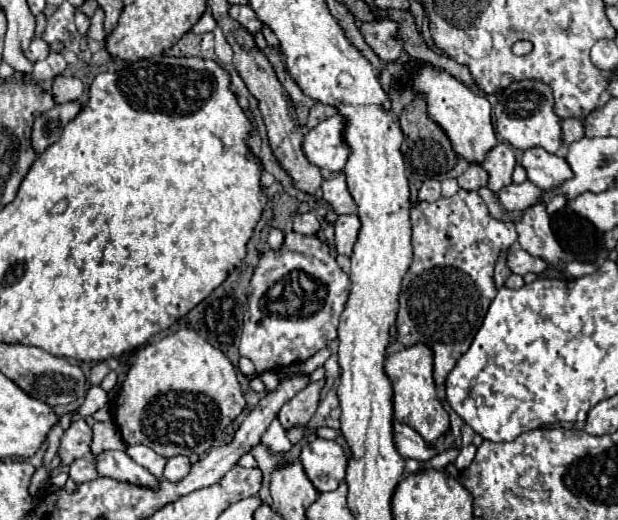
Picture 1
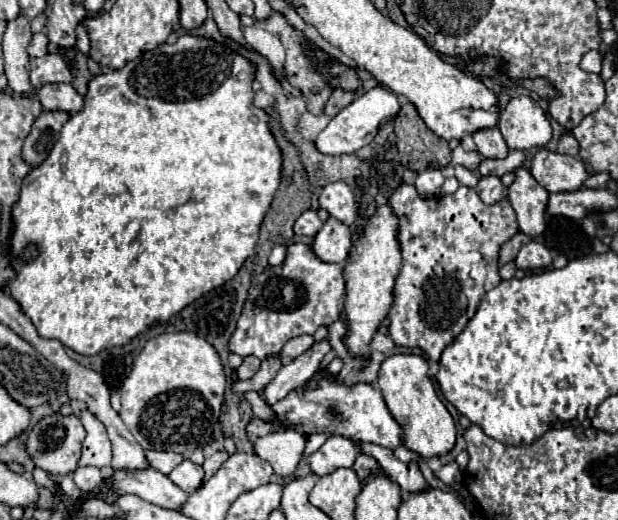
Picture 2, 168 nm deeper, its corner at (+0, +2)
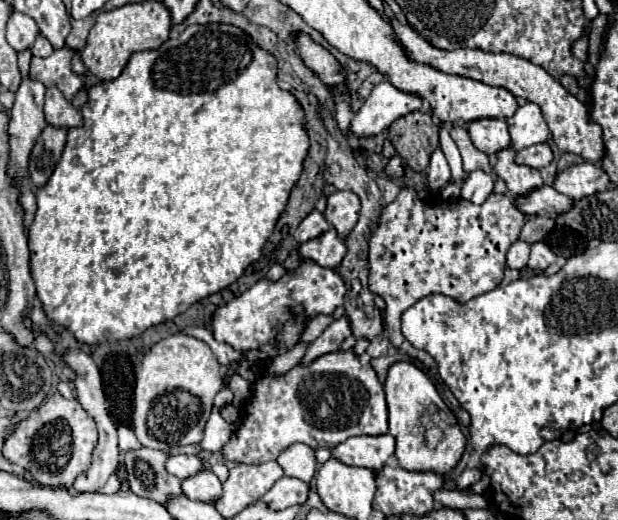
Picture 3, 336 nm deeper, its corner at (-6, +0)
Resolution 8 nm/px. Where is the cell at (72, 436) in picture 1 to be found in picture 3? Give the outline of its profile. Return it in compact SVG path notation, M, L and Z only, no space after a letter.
M60 393L52 395L32 411L32 415L24 421L20 421L14 429L14 433L4 443L4 457L26 471L34 475L36 483L48 485L48 487L66 487L70 489L74 479L90 467L92 449L98 441L98 431L94 427L94 421L86 415L86 411L80 407L76 399L68 401Z

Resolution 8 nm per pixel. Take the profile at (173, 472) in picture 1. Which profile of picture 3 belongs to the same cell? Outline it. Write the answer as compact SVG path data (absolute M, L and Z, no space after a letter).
M202 469L200 473L182 481L182 491L190 499L214 503L214 499L218 499L222 493L222 483L210 469Z

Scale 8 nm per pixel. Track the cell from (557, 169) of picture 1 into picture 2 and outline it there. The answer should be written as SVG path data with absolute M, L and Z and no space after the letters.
M542 149L532 159L534 179L550 193L576 191L588 179L586 165L570 155L560 155L548 149Z

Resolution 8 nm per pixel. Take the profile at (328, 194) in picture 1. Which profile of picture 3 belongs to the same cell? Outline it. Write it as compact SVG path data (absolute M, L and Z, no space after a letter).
M334 191L328 197L328 207L324 211L324 217L328 223L338 231L342 239L350 235L360 215L360 199L352 191Z

